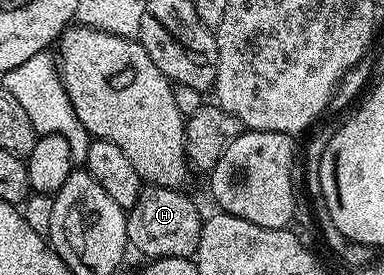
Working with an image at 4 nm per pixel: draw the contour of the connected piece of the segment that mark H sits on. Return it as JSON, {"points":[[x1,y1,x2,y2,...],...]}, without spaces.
{"points":[[144,185,137,200,131,203,127,216,127,241,130,249,144,254,144,259,191,258,201,240,204,215,199,215,195,202,182,189]]}

